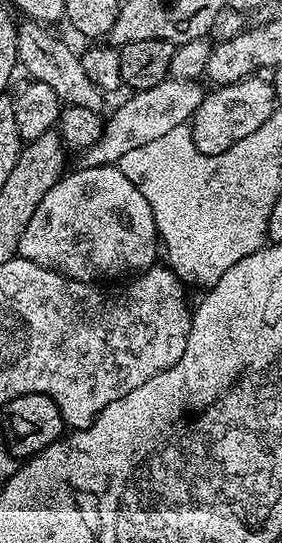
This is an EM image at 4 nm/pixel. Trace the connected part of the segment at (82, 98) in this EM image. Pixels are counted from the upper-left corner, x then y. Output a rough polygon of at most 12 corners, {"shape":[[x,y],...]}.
{"shape":[[17,22],[17,61],[65,106],[100,111],[103,91],[52,29]]}

